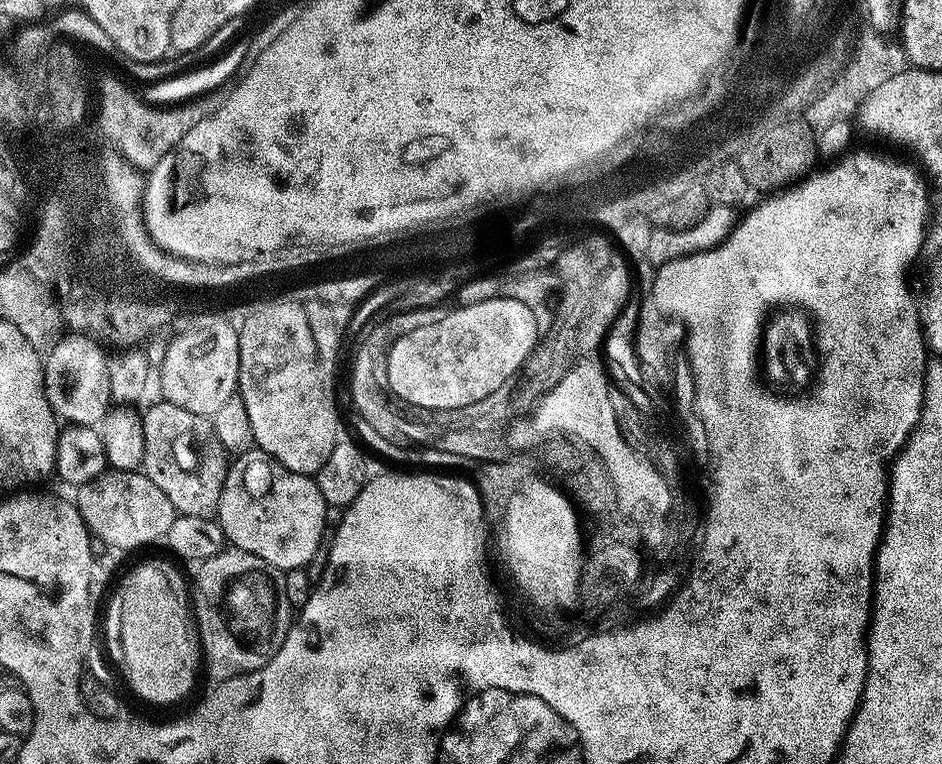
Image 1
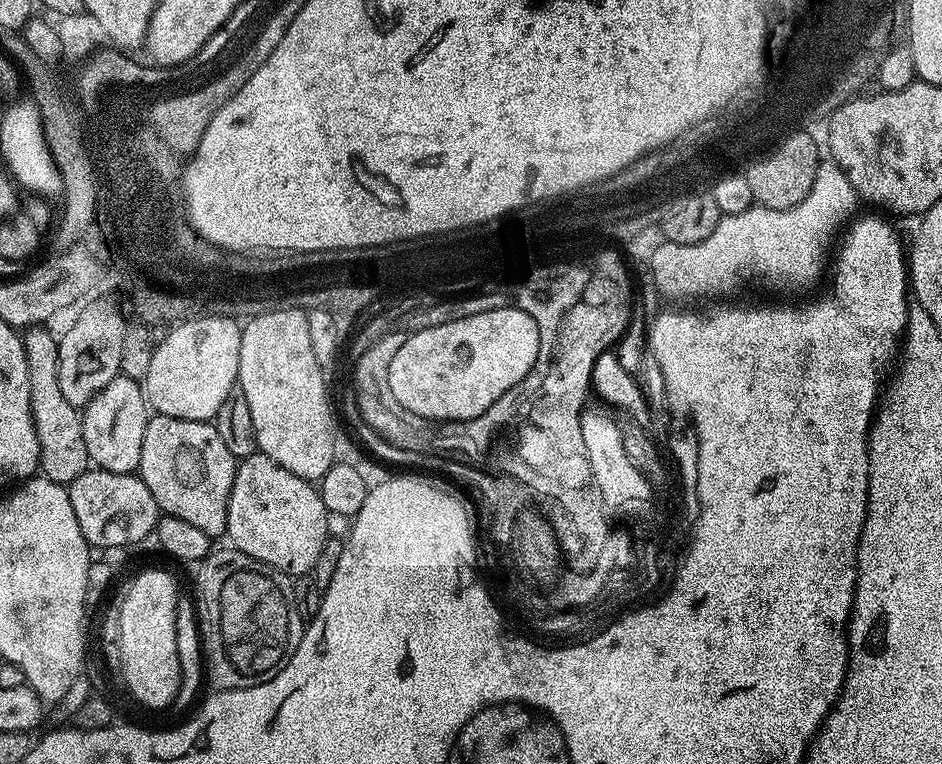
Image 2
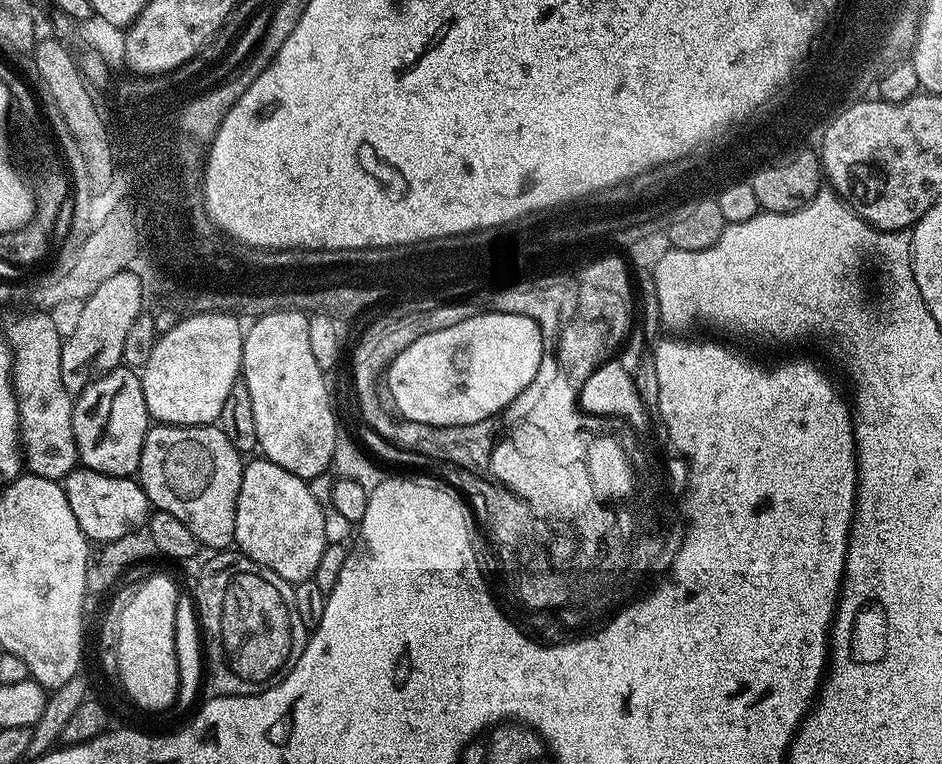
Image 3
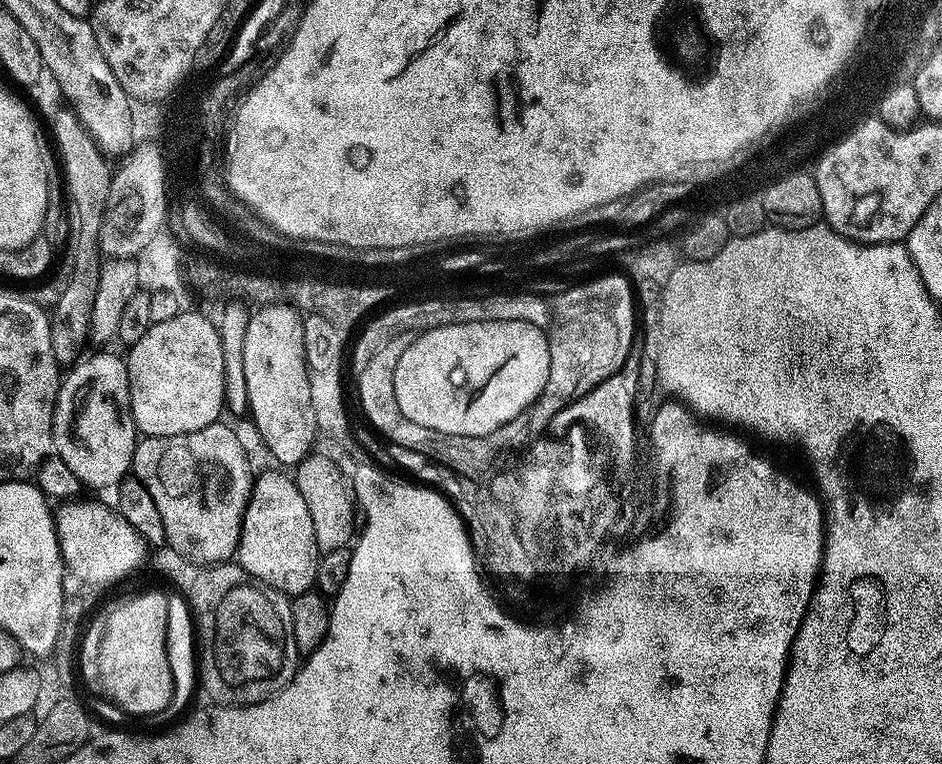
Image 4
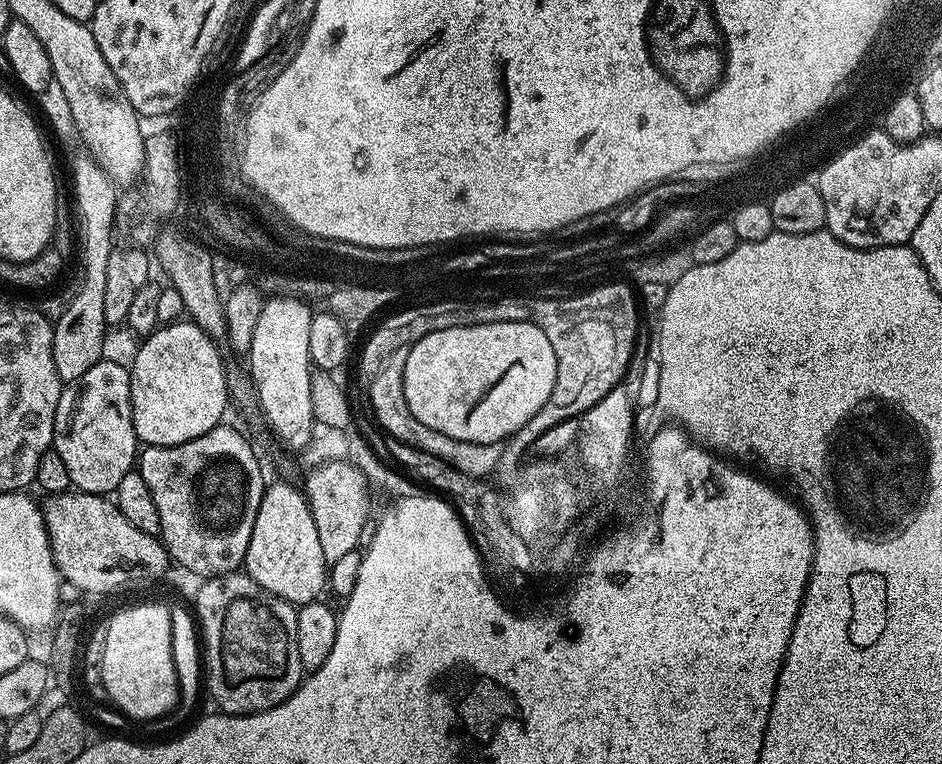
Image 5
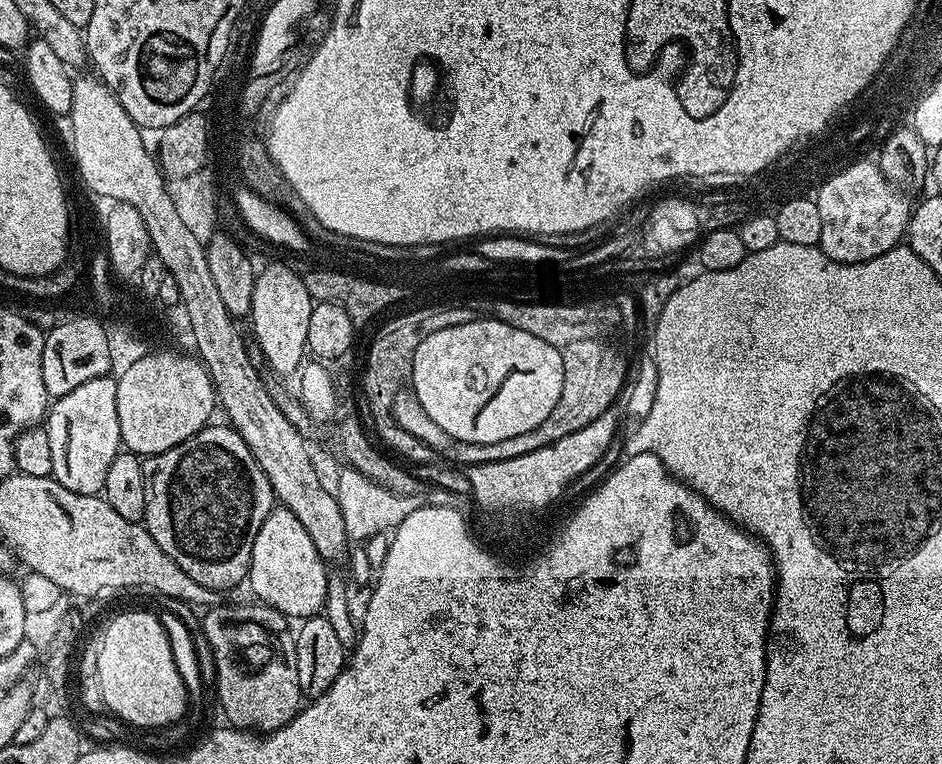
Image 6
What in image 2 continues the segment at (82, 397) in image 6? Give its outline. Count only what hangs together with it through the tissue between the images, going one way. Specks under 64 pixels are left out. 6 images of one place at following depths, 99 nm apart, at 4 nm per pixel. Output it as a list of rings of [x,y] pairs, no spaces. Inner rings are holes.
[[[123,374],[112,379],[100,395],[83,409],[84,437],[91,463],[101,472],[135,473],[142,458],[142,438],[150,419],[145,393],[137,381]]]

